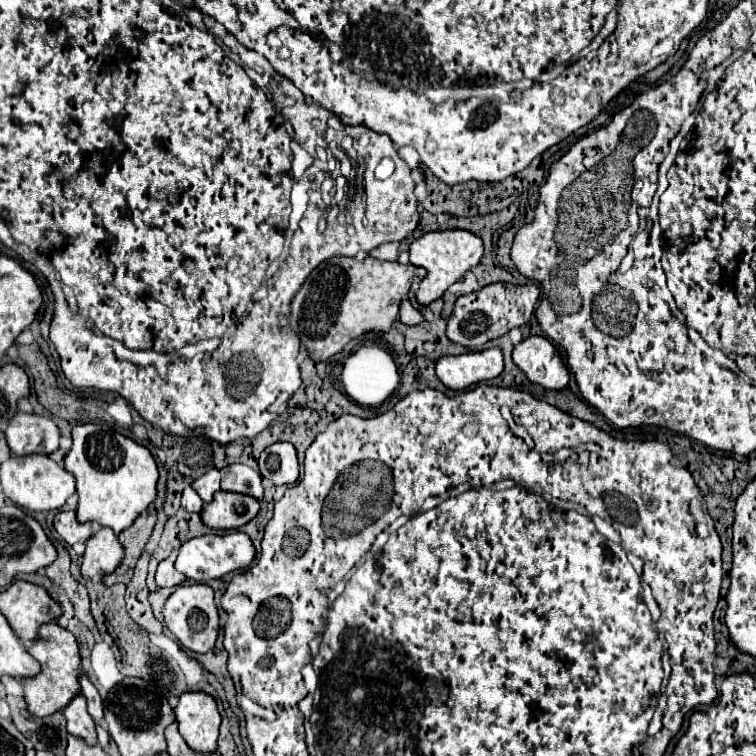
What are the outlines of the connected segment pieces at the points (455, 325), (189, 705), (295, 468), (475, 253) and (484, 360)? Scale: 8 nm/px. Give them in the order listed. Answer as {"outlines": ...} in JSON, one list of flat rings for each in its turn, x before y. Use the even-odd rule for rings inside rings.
{"outlines":[[[494,282,494,284,488,284,476,292,464,294,456,300,454,312,448,320,446,334,452,342,458,342,462,346,482,346,488,340,494,340,516,326,528,324,528,320,534,314,538,296,540,296,540,286,536,282,528,282,528,284]],[[182,692,174,708,182,738,196,752,216,750,220,714,216,700,206,692]],[[276,442,260,456,260,472,274,484,294,484,300,476,296,448,290,442]],[[438,230,438,232,428,232,424,236,420,236,418,240,414,240,410,244,410,264,414,266,424,266,426,268,426,278,420,282,420,288,416,292,416,298,420,304,430,304,434,300,438,300,448,286,452,286,454,282,462,280,464,272,474,268,484,254,484,244,480,240,480,236,468,232,468,230]],[[500,348,466,352,460,356,440,356,436,360,436,376,452,390,464,390,472,384,496,378,504,370]]]}

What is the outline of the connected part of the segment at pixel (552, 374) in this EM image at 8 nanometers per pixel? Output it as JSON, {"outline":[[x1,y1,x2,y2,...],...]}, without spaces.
{"outline":[[528,336,514,346,514,364,544,388,562,390,568,386,568,368,556,346,544,336]]}

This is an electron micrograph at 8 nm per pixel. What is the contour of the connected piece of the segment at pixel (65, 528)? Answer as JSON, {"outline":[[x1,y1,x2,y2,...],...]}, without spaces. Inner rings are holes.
{"outline":[[58,512,54,516,54,528,56,532,72,546,76,542,86,542,92,536,90,524,80,524,76,520,76,512]]}

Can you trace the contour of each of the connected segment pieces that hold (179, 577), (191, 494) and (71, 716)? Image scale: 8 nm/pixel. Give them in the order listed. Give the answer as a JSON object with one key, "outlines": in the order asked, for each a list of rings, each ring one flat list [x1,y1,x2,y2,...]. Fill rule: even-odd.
{"outlines":[[[178,550,172,552,168,558,164,558,164,560,158,564,158,570,156,570,156,584,158,584,160,588,164,588,164,586,166,586,166,588,176,588,176,586,184,584,186,576,174,568,176,556,178,556]],[[192,486,184,488,184,492,182,492,182,508,188,510,188,512,200,512,204,508,202,498,194,492]],[[76,694,70,704,64,708,64,716,68,722,68,732,74,736,84,738,88,744,96,744,96,728,92,724,92,718,88,716,88,704,80,694]]]}

